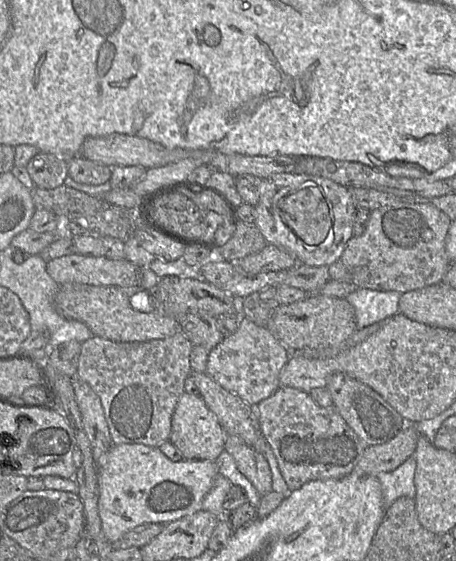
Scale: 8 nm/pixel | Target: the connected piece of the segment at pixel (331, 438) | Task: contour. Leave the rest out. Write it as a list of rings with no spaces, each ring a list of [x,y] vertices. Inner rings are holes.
[[[279,387],[268,398],[251,405],[251,408],[290,491],[299,489],[309,481],[348,476],[367,447],[334,406],[319,406],[309,392]]]

